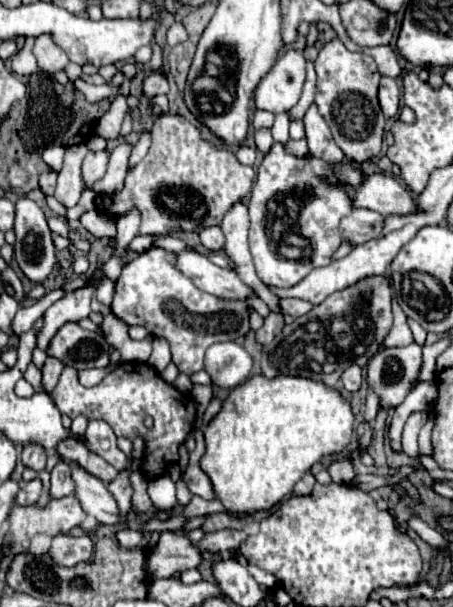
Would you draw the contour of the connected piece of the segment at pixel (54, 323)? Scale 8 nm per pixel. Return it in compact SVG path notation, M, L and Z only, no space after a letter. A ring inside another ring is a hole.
M88 280L82 288L62 296L58 302L54 302L46 312L44 312L44 324L38 332L38 340L36 340L36 346L40 350L48 348L52 336L58 332L60 326L64 326L66 322L70 320L82 320L82 318L88 318L88 314L92 312L90 310L90 302L94 298L94 292L96 292L96 286Z

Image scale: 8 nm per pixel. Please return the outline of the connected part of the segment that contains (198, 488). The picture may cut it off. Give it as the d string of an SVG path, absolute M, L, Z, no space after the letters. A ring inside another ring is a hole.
M200 428L196 430L194 438L196 438L196 450L190 454L190 462L188 462L188 468L184 472L184 480L186 480L192 494L202 496L204 500L214 500L212 482L206 476L206 472L200 468L200 458L204 456L204 436L202 436Z

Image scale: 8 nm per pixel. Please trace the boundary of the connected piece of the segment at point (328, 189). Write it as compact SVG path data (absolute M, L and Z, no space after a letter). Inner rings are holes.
M274 144L272 150L264 156L248 208L250 208L250 252L254 258L256 274L266 286L290 288L298 284L304 276L308 276L314 268L328 266L332 262L330 256L342 244L338 224L344 216L348 216L348 212L352 212L352 200L348 200L346 192L342 188L324 184L324 178L330 176L332 172L336 172L342 182L348 182L354 186L360 184L360 180L364 180L362 170L356 168L356 164L352 162L342 162L342 164L336 164L336 168L328 168L324 160L316 160L310 154L308 154L308 160L288 154L282 144Z

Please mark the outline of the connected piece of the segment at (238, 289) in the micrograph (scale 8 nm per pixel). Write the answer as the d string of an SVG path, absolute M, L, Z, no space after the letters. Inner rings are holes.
M194 248L176 252L176 268L186 274L196 288L218 298L246 300L252 294L252 290L238 278L234 270L218 268Z

